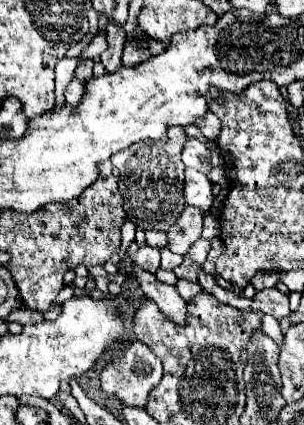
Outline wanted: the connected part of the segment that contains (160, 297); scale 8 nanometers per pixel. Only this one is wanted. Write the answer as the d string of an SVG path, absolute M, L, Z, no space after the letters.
M133 265L133 273L137 275L139 279L139 285L145 293L145 297L151 297L159 309L177 325L185 325L185 319L187 319L187 303L185 299L177 293L175 285L169 285L169 283L163 283L159 281L153 273L147 273L147 271L141 271L137 265Z

